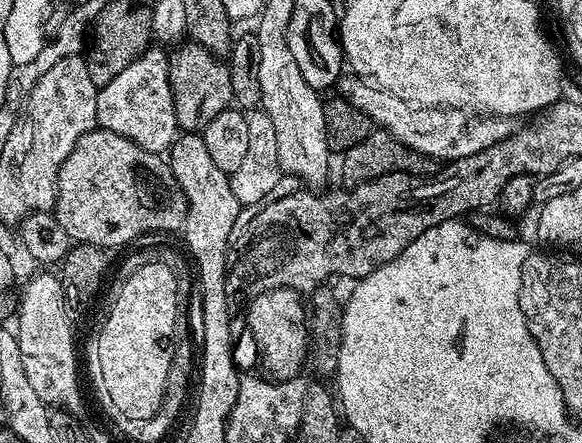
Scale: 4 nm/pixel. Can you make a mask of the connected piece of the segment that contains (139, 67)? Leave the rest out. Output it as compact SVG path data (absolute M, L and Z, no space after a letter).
M150 46L146 48L144 54L135 58L135 62L131 62L131 66L127 66L127 70L115 74L115 78L111 78L111 82L98 87L97 123L100 127L111 130L115 134L123 134L123 138L131 138L131 142L143 146L143 150L161 154L173 145L173 141L179 135L179 129L169 81L169 52L164 47Z

